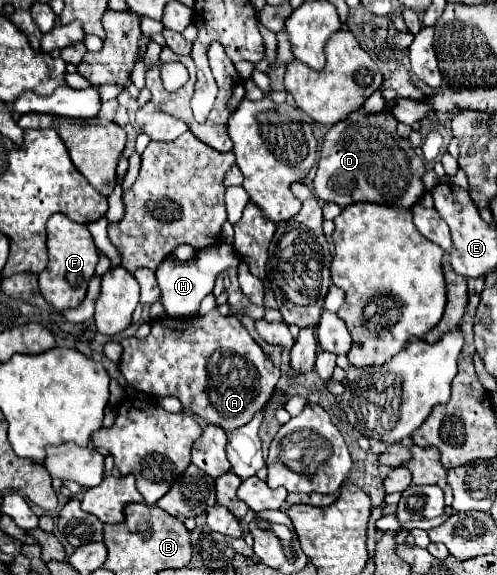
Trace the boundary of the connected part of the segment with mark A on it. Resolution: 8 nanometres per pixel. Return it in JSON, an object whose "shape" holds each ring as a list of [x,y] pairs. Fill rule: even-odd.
{"shape":[[[217,308],[203,318],[159,318],[151,324],[151,334],[147,338],[125,338],[121,346],[123,356],[119,370],[135,390],[159,398],[177,396],[187,412],[191,408],[195,416],[221,426],[225,432],[247,424],[255,416],[255,412],[271,398],[277,380],[281,378],[281,370],[273,366],[261,346],[249,336],[245,326],[235,316],[221,316]]]}

